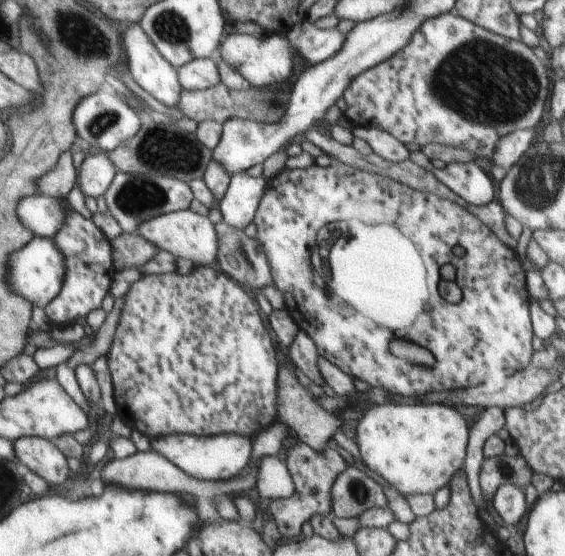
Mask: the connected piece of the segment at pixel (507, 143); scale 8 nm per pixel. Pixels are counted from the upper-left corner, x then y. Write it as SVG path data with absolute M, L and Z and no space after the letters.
M515 130L508 133L497 142L494 155L491 157L493 164L509 170L521 159L535 139L537 137L533 130Z

